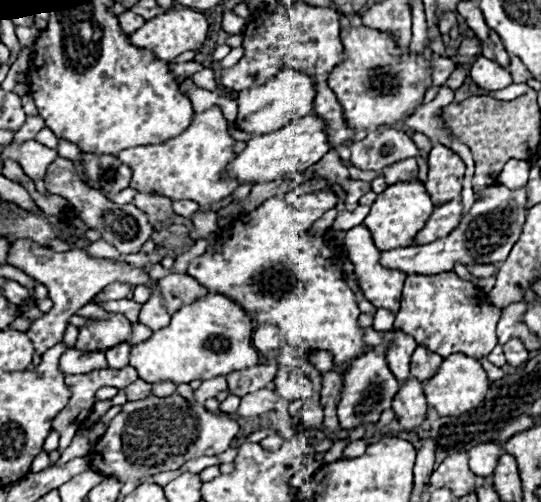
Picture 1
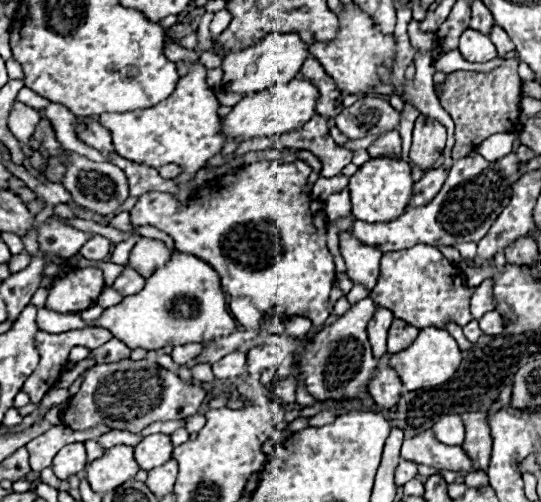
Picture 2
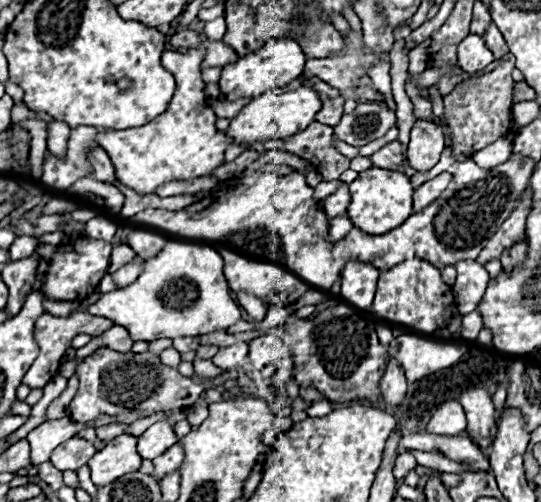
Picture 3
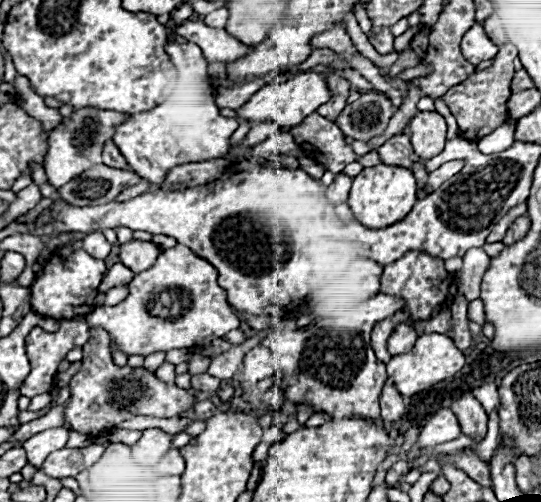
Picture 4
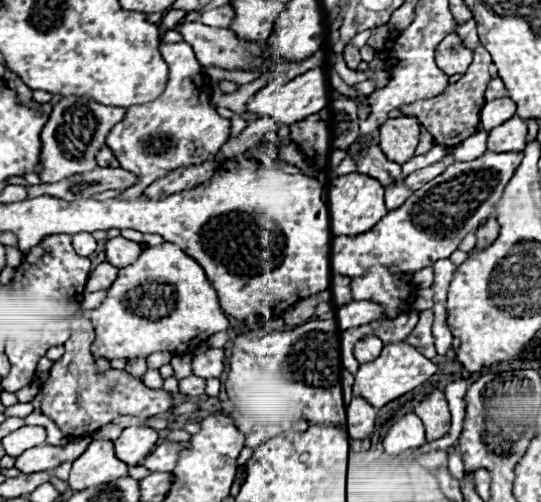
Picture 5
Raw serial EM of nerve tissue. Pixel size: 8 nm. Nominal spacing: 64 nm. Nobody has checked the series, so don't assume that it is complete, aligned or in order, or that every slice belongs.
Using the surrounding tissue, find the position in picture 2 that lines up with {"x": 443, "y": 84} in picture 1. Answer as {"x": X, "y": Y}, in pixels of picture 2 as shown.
{"x": 427, "y": 56}

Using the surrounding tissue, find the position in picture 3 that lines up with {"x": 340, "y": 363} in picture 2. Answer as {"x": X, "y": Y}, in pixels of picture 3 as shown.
{"x": 344, "y": 349}

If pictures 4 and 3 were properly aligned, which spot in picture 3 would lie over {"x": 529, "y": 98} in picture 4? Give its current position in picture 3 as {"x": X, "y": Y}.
{"x": 527, "y": 106}

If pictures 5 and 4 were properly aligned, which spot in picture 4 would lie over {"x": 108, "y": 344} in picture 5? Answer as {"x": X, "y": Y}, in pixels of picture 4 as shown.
{"x": 123, "y": 347}

